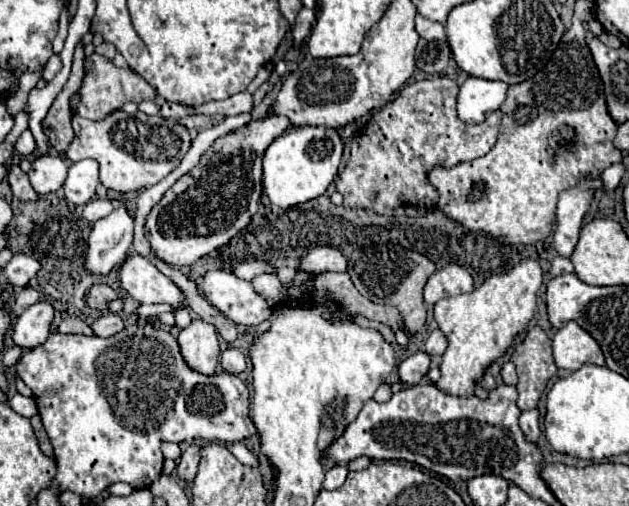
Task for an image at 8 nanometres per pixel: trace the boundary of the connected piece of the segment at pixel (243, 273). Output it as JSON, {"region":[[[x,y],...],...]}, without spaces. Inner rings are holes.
{"region":[[[244,261],[244,263],[240,263],[236,267],[236,275],[246,279],[246,281],[252,281],[256,275],[266,273],[266,271],[274,271],[276,273],[278,269],[274,265],[270,265],[270,263],[266,263],[266,261]]]}

